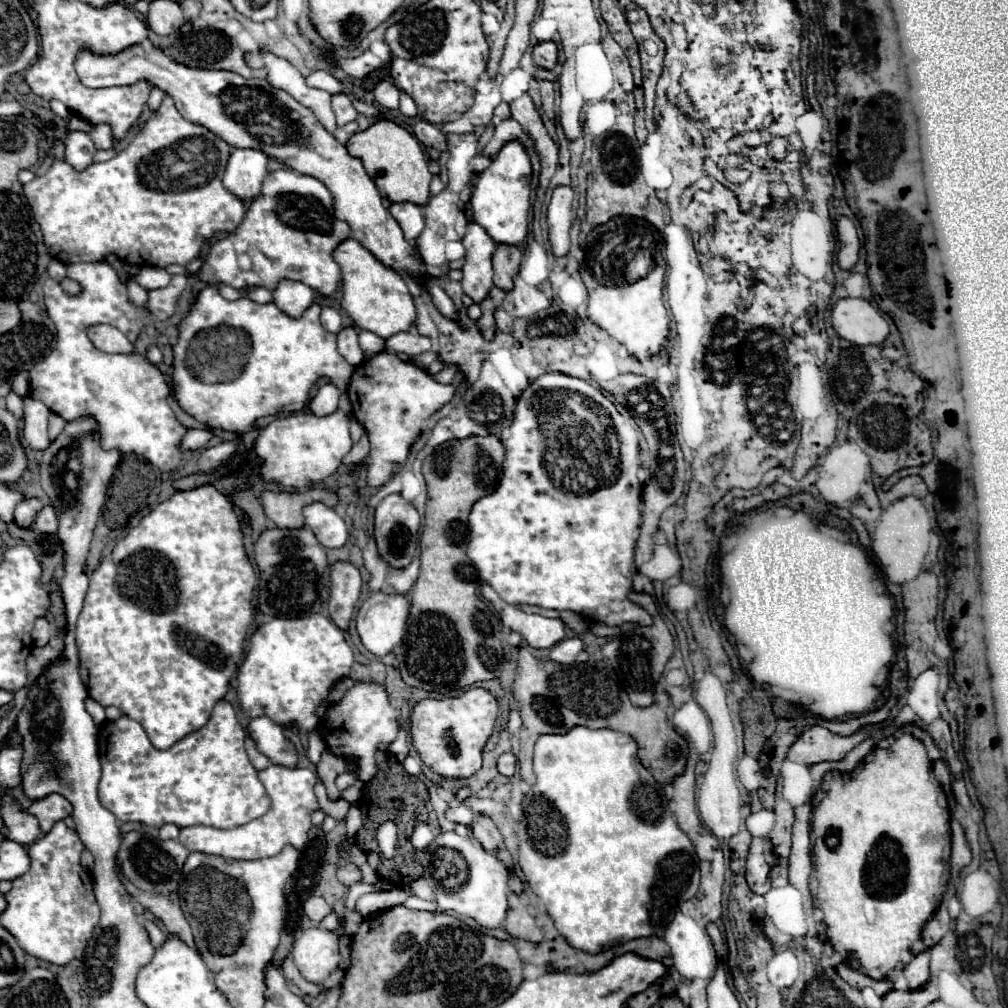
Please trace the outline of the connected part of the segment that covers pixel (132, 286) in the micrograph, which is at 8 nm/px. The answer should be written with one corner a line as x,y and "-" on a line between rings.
129,280
129,282
127,282
127,290
129,290
129,302
133,302
133,304
135,304
135,306
139,306
139,308
145,308
149,290
141,288
135,280

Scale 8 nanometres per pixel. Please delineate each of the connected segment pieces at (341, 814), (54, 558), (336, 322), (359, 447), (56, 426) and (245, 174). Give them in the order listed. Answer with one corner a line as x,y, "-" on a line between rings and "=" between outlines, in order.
321,782
315,786
315,794
319,798
319,810
323,810
327,816
331,816
335,820
345,820
347,810
349,810
349,802
347,800
337,800
337,802
327,800
327,792
325,792
=
23,528
15,530
15,538
25,540
25,544
35,552
35,556
43,568
41,584
49,584
57,564
63,562
63,556
65,556
61,540
55,534
37,534
37,532
23,530
=
323,308
321,310
321,324
323,324
323,328
327,328
329,332
339,332
341,328
343,328
343,318
341,318
341,314
337,312
337,310
333,310
333,308
=
363,434
361,436
361,440
357,442
357,444
353,444
353,448
351,448
351,452
345,456
345,464
349,462
349,466
353,466
353,464
357,464
357,462
361,462
365,456
369,454
369,440
367,440
367,436
=
51,414
51,420
49,420
49,436
51,436
51,440
55,440
59,434
61,434
61,430
65,428
65,420
61,418
61,416
57,416
57,414
=
237,148
231,152
223,176
223,186
235,192
241,200
251,200
259,194
261,182
267,176
267,156
261,150

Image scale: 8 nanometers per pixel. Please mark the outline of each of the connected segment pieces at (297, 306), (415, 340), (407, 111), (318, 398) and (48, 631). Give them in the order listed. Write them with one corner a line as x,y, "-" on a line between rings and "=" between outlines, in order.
281,280
273,290
275,306
289,318
299,318
313,304
313,290
295,280
=
399,332
385,340
385,352
407,354
409,358
421,356
431,350
431,340
417,332
=
401,92
401,102
399,102
399,112
405,116
417,116
417,104
413,102
413,98
405,92
=
325,384
317,390
315,398
309,402
309,410
315,416
329,416
339,408
339,396
343,394
341,388
337,388
335,384
=
39,618
33,626
33,642
35,646
45,646
53,634
53,626
47,618

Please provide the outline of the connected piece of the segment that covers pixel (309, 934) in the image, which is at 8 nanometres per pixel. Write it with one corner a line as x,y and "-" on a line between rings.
309,928
297,936
293,944
293,960
299,972
315,984
323,984
327,976
339,968
339,930
325,928

